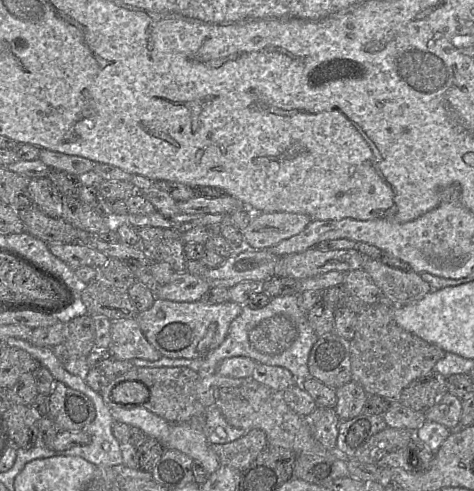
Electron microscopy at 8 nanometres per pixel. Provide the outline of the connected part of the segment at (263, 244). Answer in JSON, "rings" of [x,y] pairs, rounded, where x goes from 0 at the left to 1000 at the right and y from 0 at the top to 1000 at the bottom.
{"rings":[[[532,434],[525,458],[511,470],[515,497],[534,507],[570,505],[637,473],[654,450],[652,440],[633,434]]]}

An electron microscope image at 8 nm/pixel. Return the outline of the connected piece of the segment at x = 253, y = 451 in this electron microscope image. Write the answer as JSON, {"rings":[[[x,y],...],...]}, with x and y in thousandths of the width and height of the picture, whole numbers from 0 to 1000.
{"rings":[[[530,874],[500,896],[445,908],[466,947],[513,959],[544,931],[563,906],[559,880],[549,874]]]}

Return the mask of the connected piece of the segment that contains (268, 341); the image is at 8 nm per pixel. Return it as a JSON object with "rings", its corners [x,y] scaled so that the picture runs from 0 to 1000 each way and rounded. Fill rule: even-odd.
{"rings":[[[586,640],[546,656],[525,678],[525,695],[551,719],[586,723],[605,713],[627,684],[624,660],[610,646]]]}

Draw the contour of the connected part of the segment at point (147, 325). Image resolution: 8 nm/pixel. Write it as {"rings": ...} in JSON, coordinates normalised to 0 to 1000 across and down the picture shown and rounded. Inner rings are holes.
{"rings":[[[329,607],[312,631],[291,635],[287,652],[312,697],[346,727],[428,729],[447,719],[475,692],[487,656],[508,637],[511,621],[496,615],[437,619],[424,611],[411,615],[367,615]]]}

